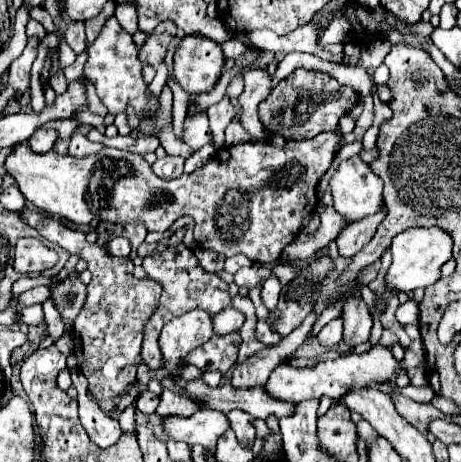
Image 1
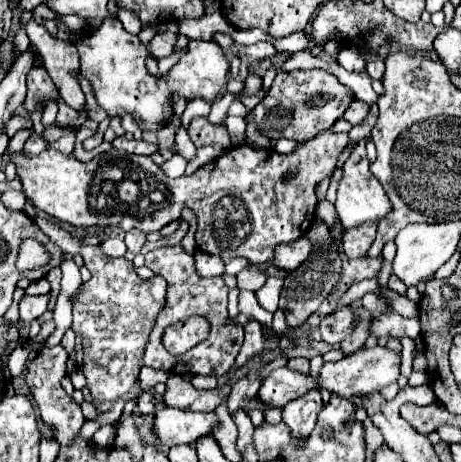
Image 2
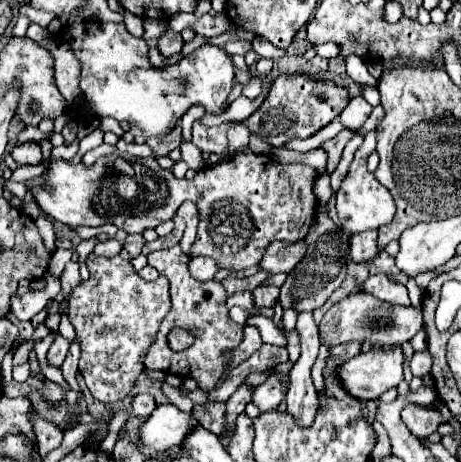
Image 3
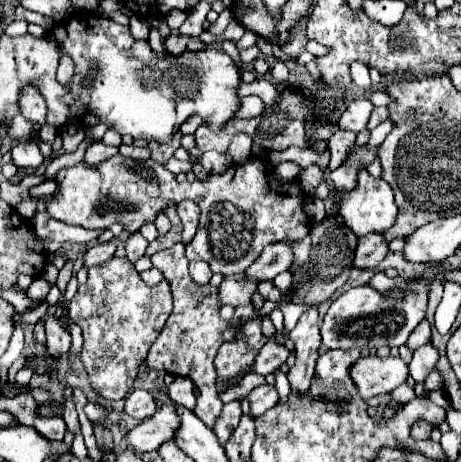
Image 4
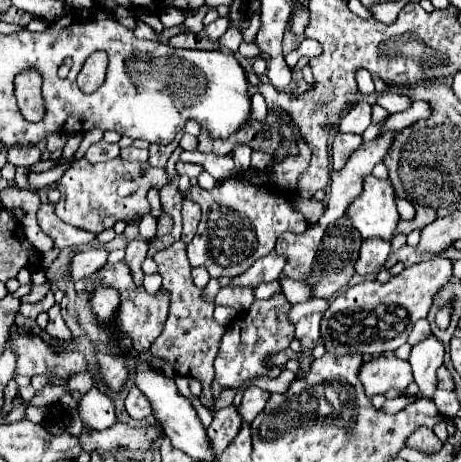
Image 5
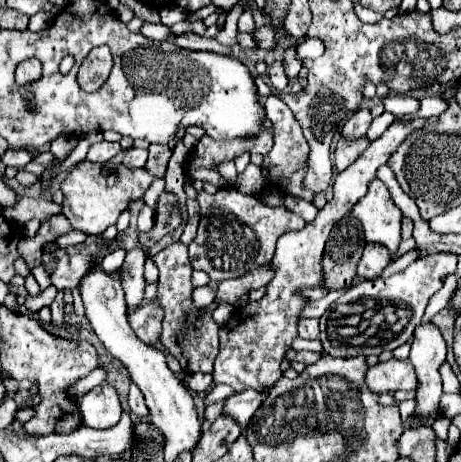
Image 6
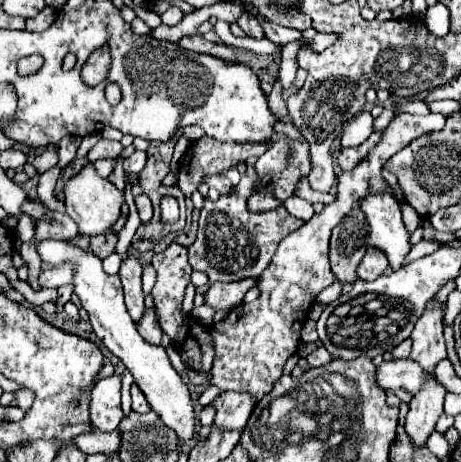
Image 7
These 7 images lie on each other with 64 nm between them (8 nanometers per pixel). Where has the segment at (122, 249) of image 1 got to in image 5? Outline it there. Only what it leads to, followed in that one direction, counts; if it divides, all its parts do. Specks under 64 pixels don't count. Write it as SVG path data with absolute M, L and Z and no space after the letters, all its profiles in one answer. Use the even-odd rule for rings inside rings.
M90 248L86 252L76 254L72 264L70 264L72 280L76 282L78 278L88 278L92 272L96 272L100 266L104 266L106 260L108 260L106 248Z

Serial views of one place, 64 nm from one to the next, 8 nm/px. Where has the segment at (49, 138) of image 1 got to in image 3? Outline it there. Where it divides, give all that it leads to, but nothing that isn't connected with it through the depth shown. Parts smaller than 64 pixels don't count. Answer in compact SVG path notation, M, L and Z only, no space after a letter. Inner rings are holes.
M26 142L22 146L16 146L12 150L12 158L16 164L40 164L42 162L42 152L38 142Z

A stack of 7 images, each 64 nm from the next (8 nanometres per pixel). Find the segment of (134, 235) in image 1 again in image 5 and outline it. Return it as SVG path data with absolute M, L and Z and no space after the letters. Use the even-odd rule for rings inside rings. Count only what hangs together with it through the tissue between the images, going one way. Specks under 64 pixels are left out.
M142 238L132 240L132 242L128 244L128 248L126 248L126 264L130 266L136 284L142 284L144 272L142 272L140 266L142 266L142 262L144 262L144 258L146 258L146 250L148 250L148 242L142 240Z

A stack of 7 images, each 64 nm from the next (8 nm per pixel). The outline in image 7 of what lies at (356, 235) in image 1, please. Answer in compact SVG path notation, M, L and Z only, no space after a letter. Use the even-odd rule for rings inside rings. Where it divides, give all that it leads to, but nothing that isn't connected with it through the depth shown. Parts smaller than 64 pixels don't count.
M368 246L366 248L366 256L362 258L362 262L358 266L358 278L362 278L362 280L376 280L386 270L388 270L388 258L384 256L384 252L380 252L378 248Z

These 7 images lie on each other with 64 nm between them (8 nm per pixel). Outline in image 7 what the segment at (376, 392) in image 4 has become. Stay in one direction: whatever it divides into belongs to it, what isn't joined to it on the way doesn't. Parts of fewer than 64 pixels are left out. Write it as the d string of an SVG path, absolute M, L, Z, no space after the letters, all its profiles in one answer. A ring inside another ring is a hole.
M390 360L376 368L376 384L382 390L406 390L416 394L428 380L428 374L412 360Z

